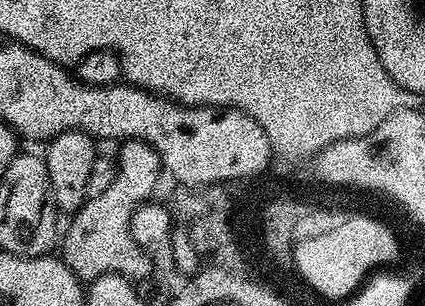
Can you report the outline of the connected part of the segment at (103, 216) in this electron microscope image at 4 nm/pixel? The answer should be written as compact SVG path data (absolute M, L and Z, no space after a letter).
M123 141L122 146L116 153L116 165L118 171L112 180L112 184L108 184L108 188L104 192L100 192L100 196L95 198L87 198L83 206L79 210L73 211L70 227L65 227L64 233L60 238L60 257L66 266L74 273L83 283L89 284L94 279L104 276L105 274L119 274L131 280L139 280L138 278L146 278L152 274L150 257L142 251L140 244L136 244L136 240L132 236L132 216L136 212L136 208L142 205L151 197L150 194L154 190L154 185L158 182L158 177L163 177L164 167L160 156L151 148L147 142L131 142Z

